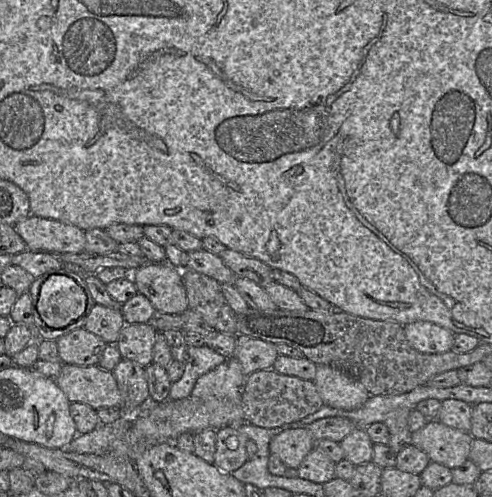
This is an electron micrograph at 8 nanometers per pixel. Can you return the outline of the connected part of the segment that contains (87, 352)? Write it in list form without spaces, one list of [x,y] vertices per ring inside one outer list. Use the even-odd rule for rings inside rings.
[[[83,327],[61,336],[56,343],[59,360],[63,364],[79,366],[97,365],[108,345]]]

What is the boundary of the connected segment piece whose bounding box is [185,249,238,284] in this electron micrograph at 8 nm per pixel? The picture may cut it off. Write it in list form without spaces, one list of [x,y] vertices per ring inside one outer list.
[[[203,249],[187,252],[187,264],[185,269],[194,270],[209,276],[219,283],[234,284],[238,277],[228,268],[221,257]]]

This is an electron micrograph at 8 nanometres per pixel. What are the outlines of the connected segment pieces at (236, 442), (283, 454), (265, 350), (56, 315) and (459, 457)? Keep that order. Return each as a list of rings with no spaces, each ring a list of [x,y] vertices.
[[[223,427],[216,432],[216,450],[213,464],[224,473],[232,473],[247,460],[248,437],[236,427]]]
[[[306,427],[286,429],[271,439],[270,454],[277,455],[288,468],[297,469],[316,443]]]
[[[238,335],[234,358],[241,364],[245,376],[259,370],[271,369],[279,356],[274,343],[247,335]]]
[[[60,272],[50,275],[41,285],[36,310],[44,323],[63,329],[78,320],[87,306],[90,292]]]
[[[429,420],[421,429],[412,433],[411,444],[425,452],[430,461],[454,469],[469,459],[472,440],[473,436],[470,432],[447,426],[438,420]]]

